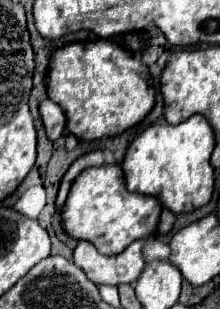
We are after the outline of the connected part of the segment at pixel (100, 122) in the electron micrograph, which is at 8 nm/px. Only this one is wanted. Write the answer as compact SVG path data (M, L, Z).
M113 41L71 43L55 51L49 63L47 95L65 111L69 133L85 141L121 135L123 131L141 123L155 105L155 87L151 85L151 73L149 73L147 63L125 45L119 45Z

